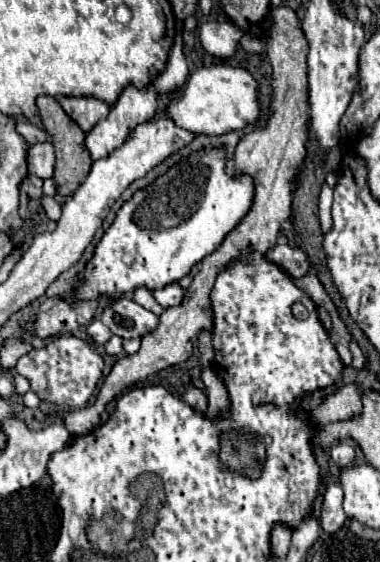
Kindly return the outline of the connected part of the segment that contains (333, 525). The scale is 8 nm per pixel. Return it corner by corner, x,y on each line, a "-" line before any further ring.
332,483
332,485
328,485
328,489
324,493
320,525
324,531
334,533
344,525
344,521
346,521
346,513
342,509
342,485

